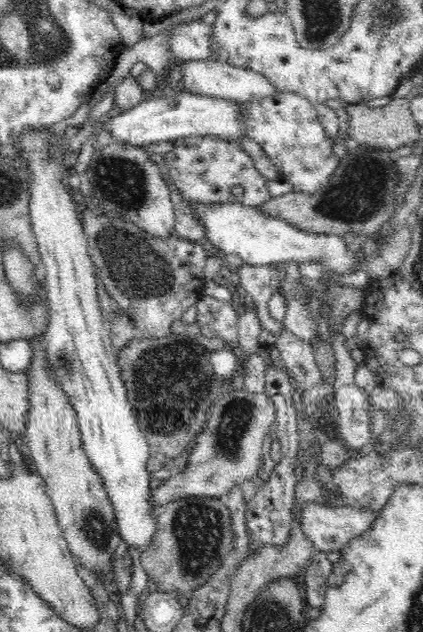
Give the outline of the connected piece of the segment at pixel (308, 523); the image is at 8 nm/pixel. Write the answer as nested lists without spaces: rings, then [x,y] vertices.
[[[309,503],[305,505],[304,509],[298,509],[298,504],[295,504],[295,506],[294,510],[299,510],[299,512],[294,517],[299,516],[302,531],[312,540],[315,550],[327,553],[340,551],[352,539],[359,538],[360,534],[364,534],[372,526],[372,522],[376,521],[379,516],[378,511],[342,505],[338,507],[324,507],[322,503]]]

